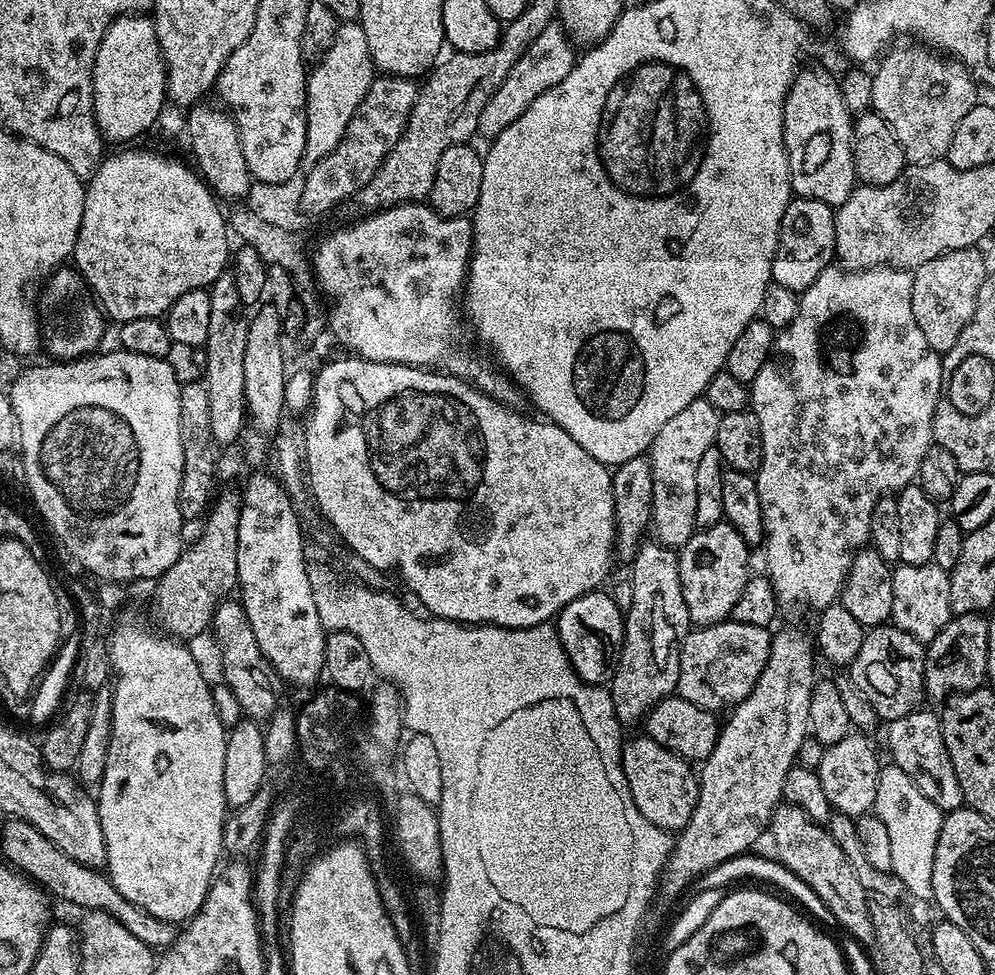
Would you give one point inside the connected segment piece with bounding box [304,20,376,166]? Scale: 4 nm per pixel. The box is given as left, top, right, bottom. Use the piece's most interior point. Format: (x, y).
(336, 86)

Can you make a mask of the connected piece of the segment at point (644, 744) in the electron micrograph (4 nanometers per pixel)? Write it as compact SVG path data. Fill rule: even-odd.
M647 734L623 745L620 764L624 767L630 794L640 813L654 826L666 829L669 834L679 833L690 822L698 802L700 782L693 765L675 752L654 742Z

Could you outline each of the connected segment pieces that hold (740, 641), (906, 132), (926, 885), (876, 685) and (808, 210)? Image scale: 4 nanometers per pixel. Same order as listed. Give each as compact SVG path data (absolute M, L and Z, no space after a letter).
M731 618L709 628L689 631L680 645L678 694L694 702L694 706L714 713L719 713L720 707L728 710L741 704L754 690L770 658L772 637L773 633L768 628L746 626Z
M920 42L893 43L876 66L872 72L871 111L888 123L902 146L905 161L927 164L929 160L947 157L958 122L978 103L978 84L971 72L955 59L945 58Z
M888 762L880 769L874 815L886 825L890 837L892 872L899 878L907 893L910 892L918 900L931 903L929 908L933 919L941 919L943 912L933 898L933 862L945 813L934 806L934 802L930 802L930 798L926 798L922 790L918 790L906 770Z
M881 626L865 631L862 650L858 650L858 658L850 665L850 677L860 695L870 702L881 721L897 720L906 714L917 711L921 707L920 699L925 699L924 690L924 654L925 645L906 630L895 626Z
M805 196L793 198L786 206L786 214L782 214L778 230L772 283L803 294L810 286L814 286L814 278L818 278L818 274L822 274L822 270L833 263L835 254L836 214L833 205Z

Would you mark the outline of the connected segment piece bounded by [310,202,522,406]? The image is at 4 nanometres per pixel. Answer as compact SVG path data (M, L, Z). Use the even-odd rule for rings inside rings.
M413 202L410 204L395 204L392 208L373 211L365 220L356 220L353 224L344 224L333 232L328 232L316 244L316 249L310 252L310 267L314 273L315 283L325 297L336 300L332 313L327 313L326 324L332 328L332 336L344 348L349 348L353 357L361 360L373 360L379 364L408 364L411 368L425 370L439 370L457 379L471 382L479 392L489 396L491 400L505 406L516 406L522 400L522 393L503 371L497 370L491 363L484 364L484 360L472 349L473 337L470 328L462 319L462 297L464 286L468 279L468 261L472 259L472 222L468 216L439 216L427 203Z

